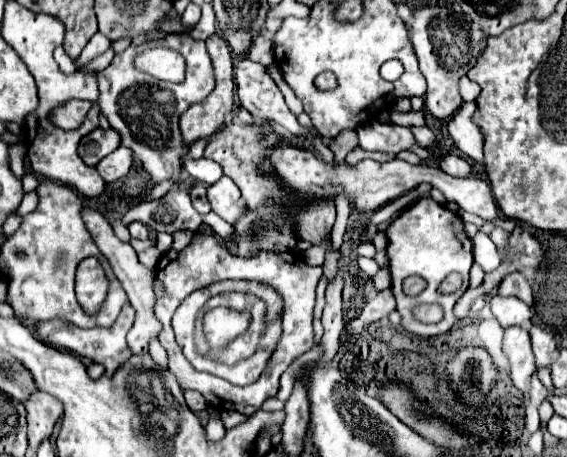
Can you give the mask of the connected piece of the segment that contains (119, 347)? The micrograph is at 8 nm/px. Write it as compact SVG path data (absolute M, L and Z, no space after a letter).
M127 302L117 318L117 322L111 326L111 328L93 328L93 330L81 330L77 326L69 326L67 322L47 322L47 324L41 324L41 326L35 326L37 328L37 334L43 342L51 344L53 348L63 348L63 350L71 350L91 362L97 362L97 364L103 364L105 366L105 374L111 374L117 370L117 366L121 366L129 356L131 356L131 350L127 346L127 332L131 330L133 326L133 318L135 318L135 310L133 306Z

